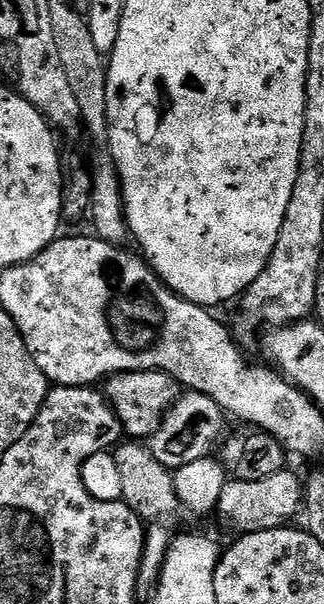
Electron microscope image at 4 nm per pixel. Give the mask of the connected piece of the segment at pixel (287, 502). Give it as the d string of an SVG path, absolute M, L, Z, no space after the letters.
M292 470L271 474L258 480L229 478L223 486L223 494L219 498L215 512L234 528L234 533L266 532L272 528L286 527L292 521L289 519L296 512L302 511L304 498L305 485L302 477L297 477Z

